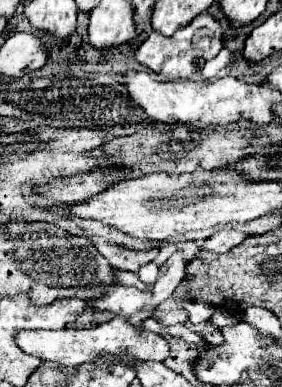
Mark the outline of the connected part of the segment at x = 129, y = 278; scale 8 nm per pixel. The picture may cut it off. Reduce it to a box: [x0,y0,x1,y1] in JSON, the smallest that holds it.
[115,271,151,291]

